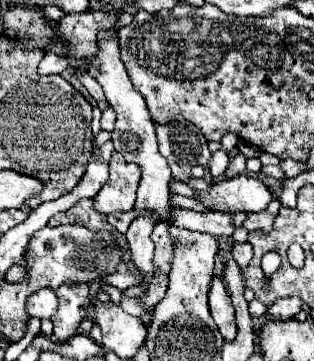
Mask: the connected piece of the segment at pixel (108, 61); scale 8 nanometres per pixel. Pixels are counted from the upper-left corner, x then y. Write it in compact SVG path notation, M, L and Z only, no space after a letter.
M116 30L98 34L98 52L94 54L94 60L88 64L88 74L102 86L106 100L116 110L116 128L112 132L112 144L114 144L116 152L120 152L126 162L134 162L142 170L142 180L146 182L148 192L138 192L136 208L148 208L148 210L158 212L160 216L168 214L168 208L170 208L168 182L172 178L172 172L170 172L166 158L158 152L156 128L154 128L154 122L148 114L146 100L138 90L134 90L130 76L126 72L126 66L120 58L120 46L118 46Z

